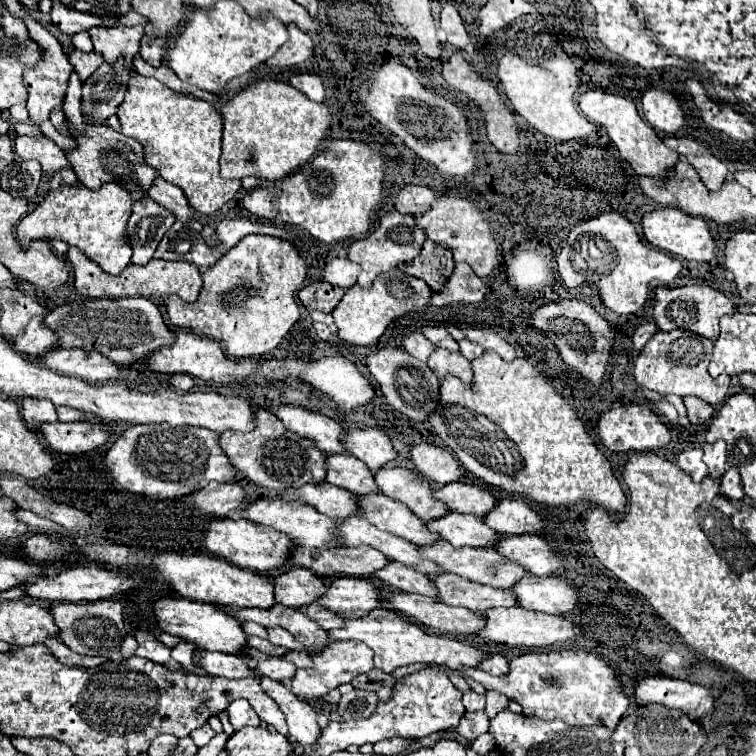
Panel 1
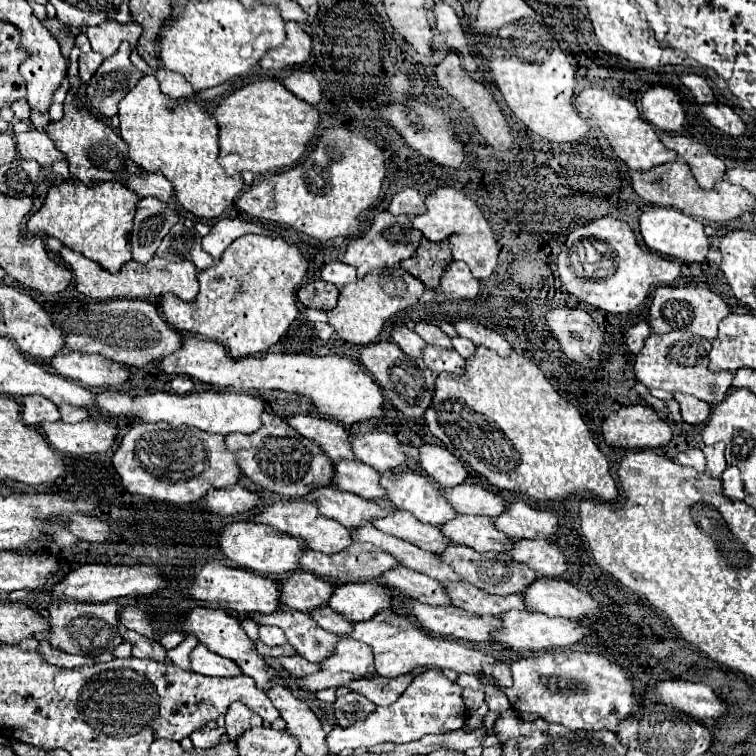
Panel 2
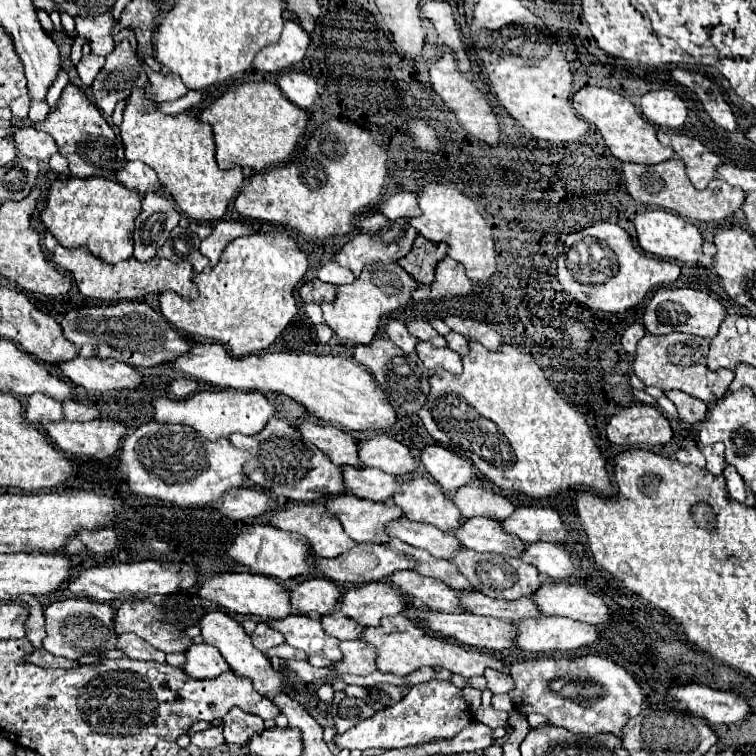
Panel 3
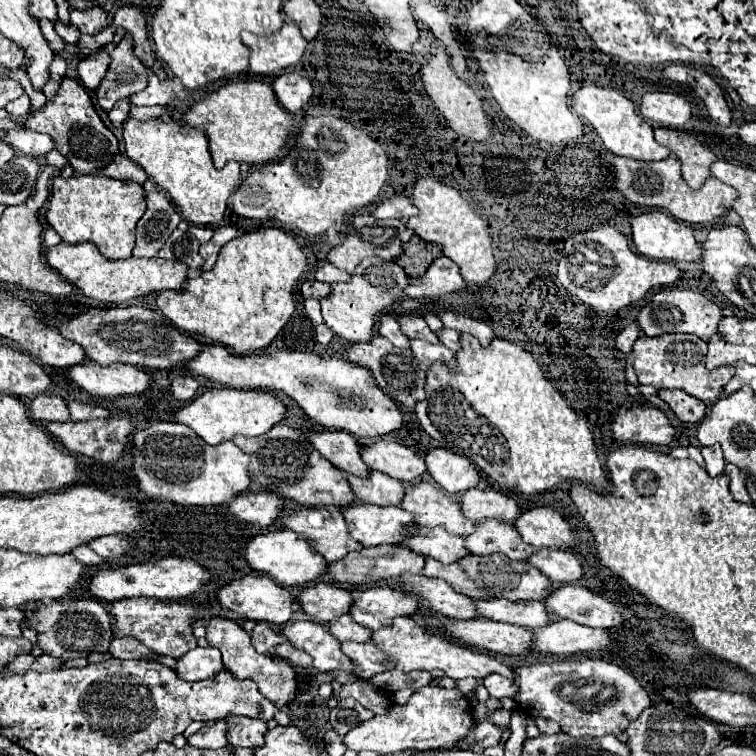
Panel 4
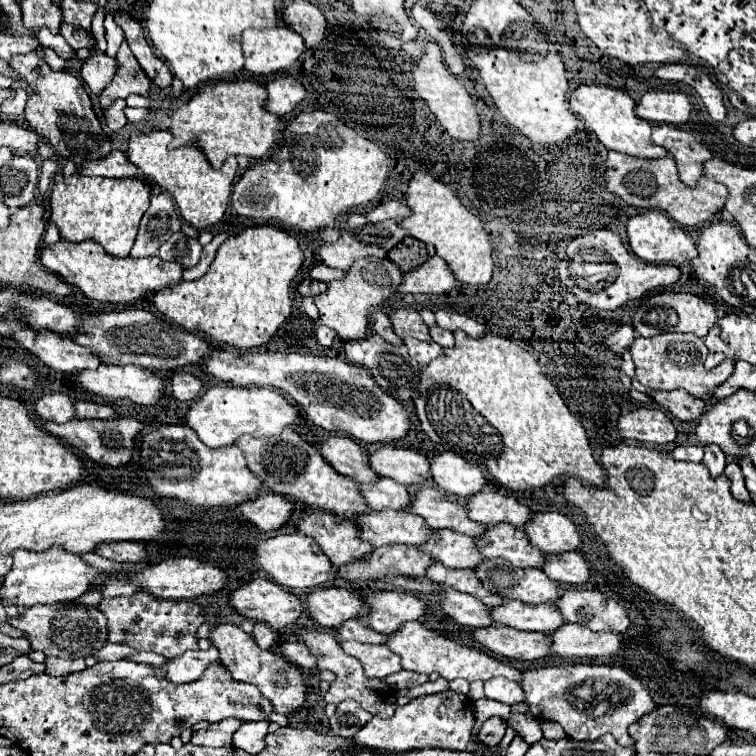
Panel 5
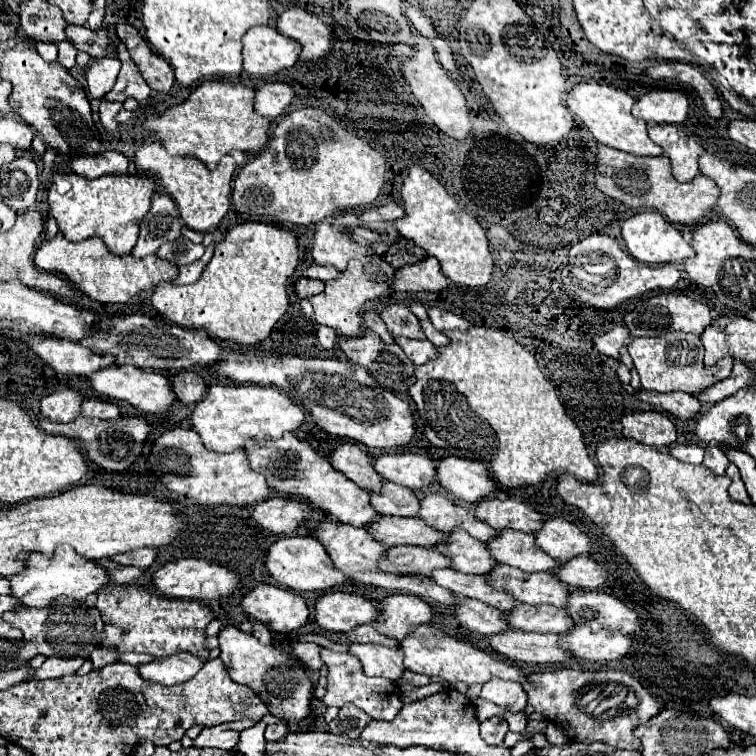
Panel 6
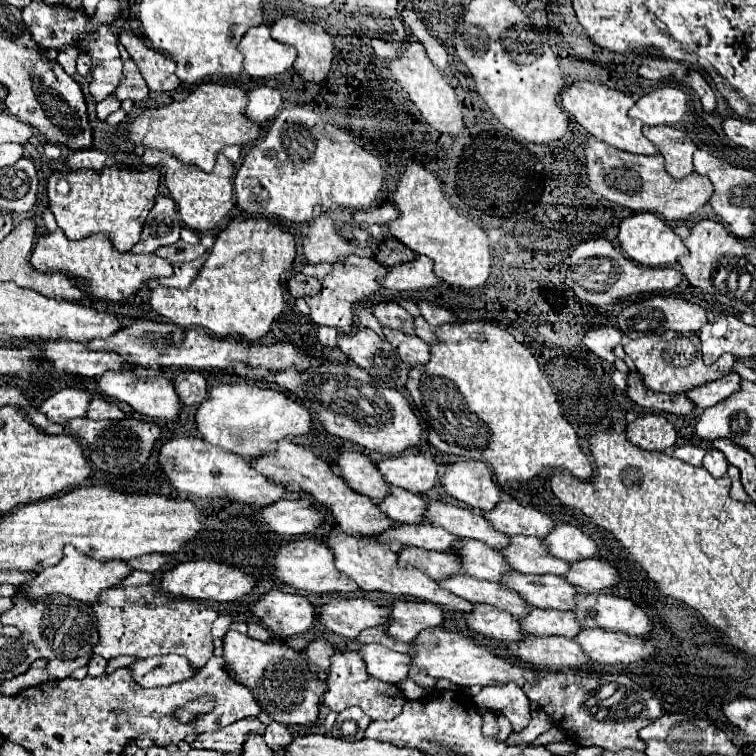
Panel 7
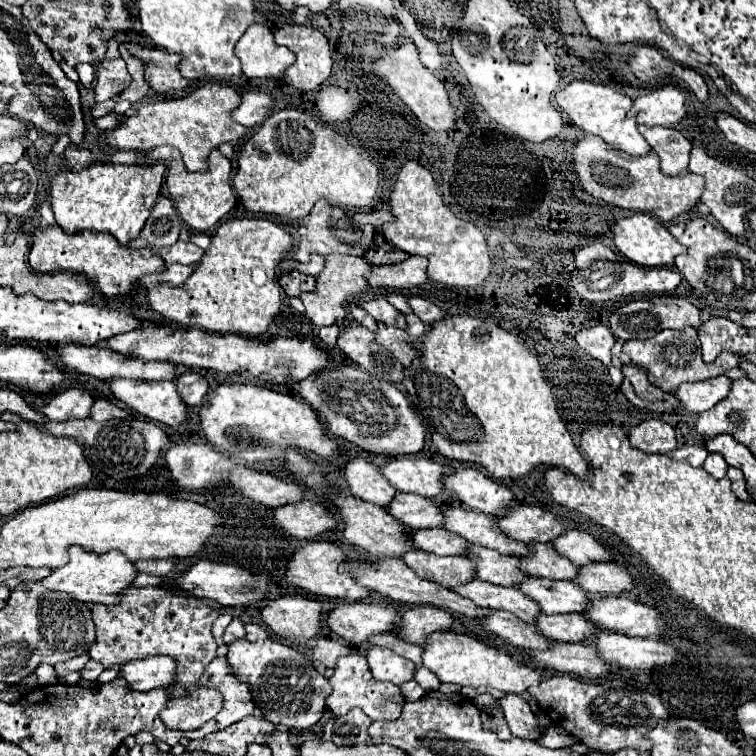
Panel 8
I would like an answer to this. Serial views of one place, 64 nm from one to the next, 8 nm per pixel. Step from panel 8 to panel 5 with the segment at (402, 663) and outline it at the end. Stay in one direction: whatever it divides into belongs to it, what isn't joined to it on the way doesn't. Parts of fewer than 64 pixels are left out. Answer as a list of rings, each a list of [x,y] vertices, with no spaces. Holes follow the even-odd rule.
[[[342,642],[342,650],[362,662],[364,674],[368,678],[382,678],[382,676],[402,670],[400,658],[394,652],[390,652],[386,646],[362,644],[362,642]]]

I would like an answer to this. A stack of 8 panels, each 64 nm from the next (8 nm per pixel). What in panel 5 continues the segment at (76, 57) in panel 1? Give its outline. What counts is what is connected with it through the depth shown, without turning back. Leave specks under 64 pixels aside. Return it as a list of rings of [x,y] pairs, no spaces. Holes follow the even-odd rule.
[[[104,52],[92,54],[84,64],[82,64],[82,78],[88,84],[88,88],[94,94],[100,94],[104,86],[108,86],[108,80],[112,78],[112,72],[116,72],[116,60],[110,58]]]

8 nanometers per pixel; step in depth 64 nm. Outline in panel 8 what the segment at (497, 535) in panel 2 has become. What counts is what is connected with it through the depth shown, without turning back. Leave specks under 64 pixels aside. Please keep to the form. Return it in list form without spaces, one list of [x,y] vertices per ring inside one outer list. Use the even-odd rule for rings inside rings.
[[[526,544],[528,554],[520,556],[520,570],[528,576],[544,576],[554,580],[572,580],[576,576],[576,566],[558,556],[550,544]]]

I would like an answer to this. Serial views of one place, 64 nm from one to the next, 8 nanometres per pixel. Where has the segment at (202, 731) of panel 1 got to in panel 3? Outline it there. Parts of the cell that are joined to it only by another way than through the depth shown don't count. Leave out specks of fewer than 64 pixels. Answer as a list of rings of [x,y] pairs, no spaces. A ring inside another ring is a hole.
[[[212,726],[204,732],[196,732],[190,736],[192,744],[198,746],[198,748],[216,748],[224,742],[224,736],[222,736],[222,726]]]

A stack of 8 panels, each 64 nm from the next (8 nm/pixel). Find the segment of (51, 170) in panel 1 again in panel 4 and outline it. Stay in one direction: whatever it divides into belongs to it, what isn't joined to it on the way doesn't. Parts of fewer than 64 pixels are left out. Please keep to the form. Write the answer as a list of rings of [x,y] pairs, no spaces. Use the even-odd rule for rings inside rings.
[[[12,128],[12,130],[8,130],[4,140],[8,144],[12,144],[16,150],[20,150],[22,154],[32,156],[32,158],[42,158],[50,150],[56,148],[54,140],[48,134],[40,134],[40,132],[28,130],[28,128]]]

